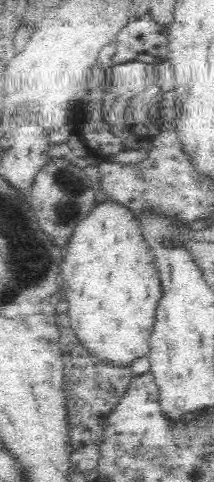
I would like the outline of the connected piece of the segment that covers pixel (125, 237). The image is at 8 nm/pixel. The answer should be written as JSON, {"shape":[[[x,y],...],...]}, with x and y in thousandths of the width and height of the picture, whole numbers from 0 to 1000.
{"shape":[[[505,415],[458,421],[407,450],[355,469],[336,498],[299,515],[285,544],[285,600],[299,622],[318,624],[322,678],[346,685],[374,718],[477,755],[533,763],[607,761],[626,747],[696,734],[729,635],[757,614],[743,564],[645,454],[607,434]]]}

